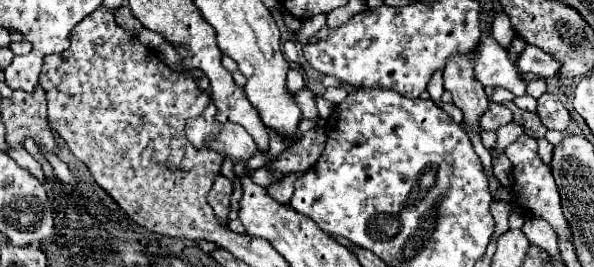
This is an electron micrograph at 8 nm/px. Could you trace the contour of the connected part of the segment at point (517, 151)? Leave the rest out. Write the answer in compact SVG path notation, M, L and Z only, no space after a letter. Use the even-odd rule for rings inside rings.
M520 135L514 143L510 143L506 147L506 157L514 165L514 185L512 185L514 205L518 205L520 209L534 209L534 215L540 215L542 219L546 219L554 227L558 237L572 239L570 227L568 227L566 219L562 215L560 195L558 195L558 187L554 183L554 177L550 173L550 167L540 161L536 149L538 149L536 141L532 137L528 137L528 135Z

